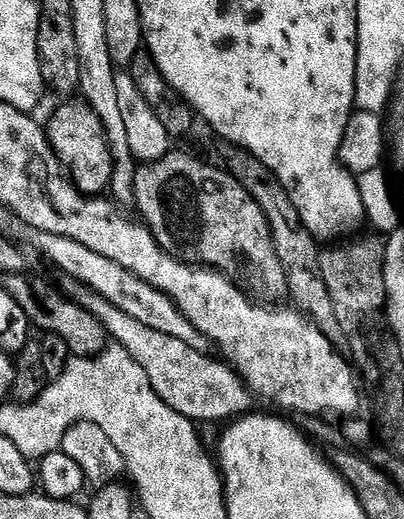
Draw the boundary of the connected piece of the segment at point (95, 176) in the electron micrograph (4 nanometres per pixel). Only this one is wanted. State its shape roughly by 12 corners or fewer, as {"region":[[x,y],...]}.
{"region":[[83,98],[52,112],[48,145],[77,191],[99,197],[112,151]]}

